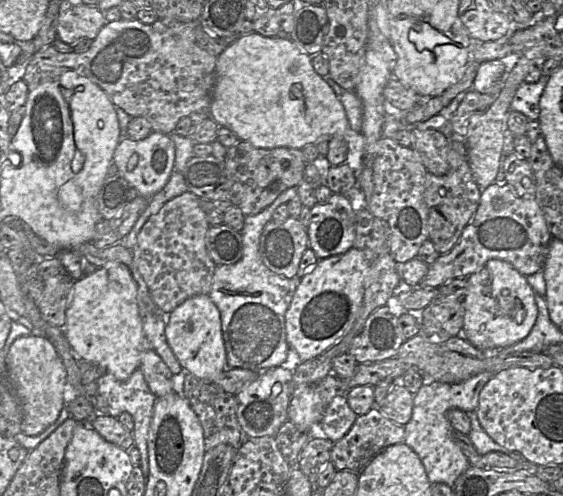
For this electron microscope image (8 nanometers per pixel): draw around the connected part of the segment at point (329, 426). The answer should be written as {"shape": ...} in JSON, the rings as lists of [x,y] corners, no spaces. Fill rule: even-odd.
{"shape":[[[338,394],[326,406],[320,427],[324,438],[336,443],[350,430],[357,414],[349,407],[346,395]]]}

